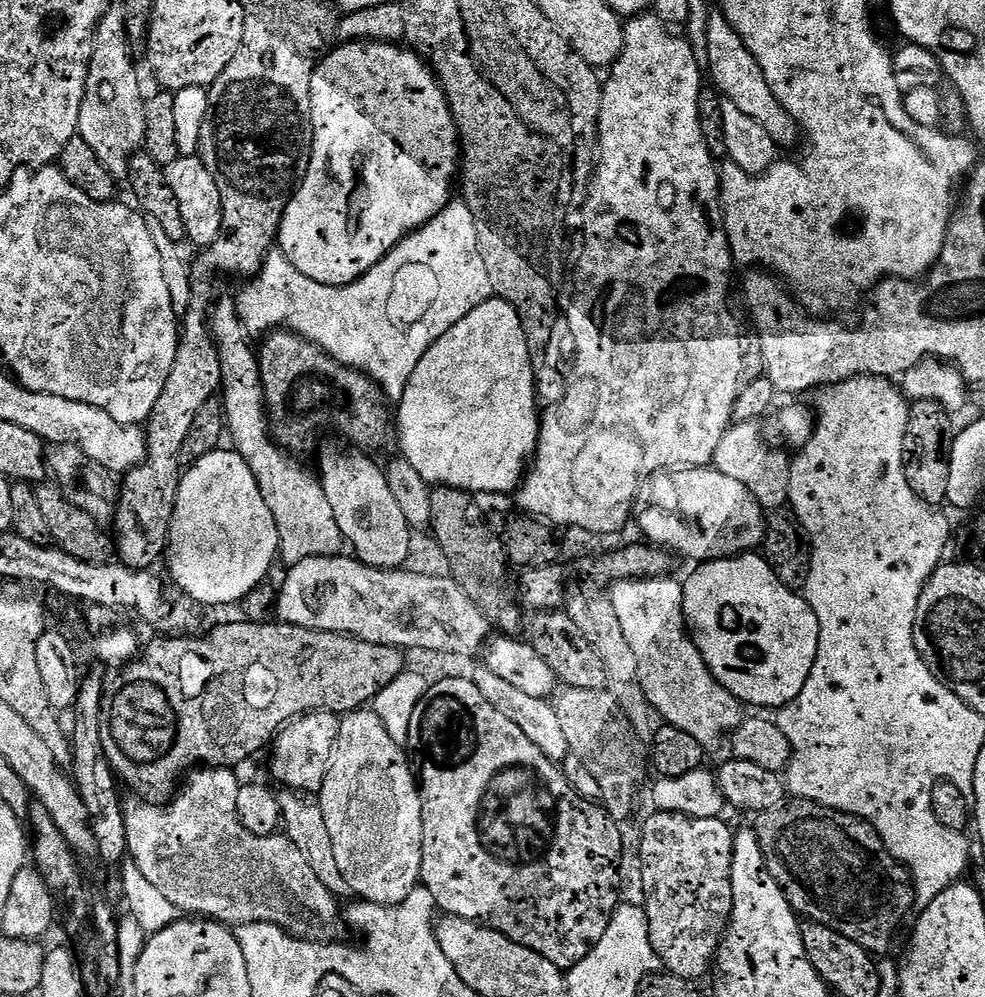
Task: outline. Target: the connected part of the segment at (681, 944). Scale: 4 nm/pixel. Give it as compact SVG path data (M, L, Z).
M653 811L653 816L644 824L644 833L640 836L640 864L644 869L640 876L644 879L644 900L648 914L648 925L650 926L650 938L654 950L660 956L661 965L674 976L685 976L687 980L699 981L708 972L708 967L713 967L717 959L720 942L724 933L728 931L728 925L732 918L732 864L735 858L736 837L733 829L728 829L720 818L694 818L677 812Z

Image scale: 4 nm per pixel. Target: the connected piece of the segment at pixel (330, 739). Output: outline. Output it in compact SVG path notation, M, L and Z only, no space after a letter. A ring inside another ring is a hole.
M317 710L301 715L276 733L270 748L272 772L287 789L301 794L319 793L328 773L328 763L336 745L340 721L341 717L335 712Z

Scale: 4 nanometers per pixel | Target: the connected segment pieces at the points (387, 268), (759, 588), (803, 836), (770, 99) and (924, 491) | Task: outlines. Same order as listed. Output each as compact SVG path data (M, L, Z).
M460 198L453 199L448 203L430 223L423 224L416 232L408 233L404 239L398 242L398 246L394 246L365 276L360 276L353 284L343 284L342 287L335 288L329 284L314 282L314 278L306 278L306 274L298 271L284 257L284 253L279 250L269 252L264 260L264 267L245 284L248 285L241 290L240 296L237 295L235 297L235 302L236 308L240 311L240 320L243 322L245 328L248 329L249 333L256 334L256 332L264 332L263 334L268 334L273 330L297 332L302 338L306 338L312 344L317 344L337 364L343 364L345 368L356 369L359 372L367 373L369 379L379 385L383 395L385 397L388 395L392 399L392 402L398 402L404 396L406 386L410 382L410 378L414 374L418 362L422 362L426 350L430 350L430 346L434 342L438 342L438 338L442 338L442 334L446 334L454 325L462 322L462 318L466 318L466 314L470 314L470 310L474 310L493 295L490 274L486 274L486 262L482 258L482 250L478 242L478 226L474 222L474 214L470 210L470 206L465 204L463 199Z
M741 554L701 563L697 567L700 569L683 581L684 618L696 641L696 649L724 689L745 705L779 710L798 699L806 686L818 654L820 627L803 595L799 591L791 592L780 581L777 569L763 555L756 555L760 554Z
M799 798L789 799L774 810L759 813L755 817L755 820L754 831L756 837L760 840L766 866L770 870L772 877L778 882L778 886L784 892L785 898L790 902L793 912L799 914L801 917L808 916L804 918L817 924L829 924L831 928L838 930L846 938L858 942L858 946L862 946L867 952L879 954L879 952L884 952L891 946L892 939L895 938L896 931L900 928L900 923L907 918L908 911L912 908L914 888L910 883L909 873L899 863L893 861L892 856L882 842L882 838L876 833L876 829L868 821L862 820L858 816L851 816L845 812L839 812L833 808L827 808L821 804L815 804L813 800L801 800Z
M715 14L708 20L708 56L712 59L712 80L725 93L727 99L733 100L742 114L750 114L754 122L762 122L766 130L776 140L777 145L792 144L801 139L802 128L795 116L780 104L772 93L772 87L766 82L754 54L744 44L739 32L722 14Z
M917 400L908 414L908 433L904 439L908 485L933 506L943 505L950 490L950 458L954 443L951 419L949 411L936 400Z

